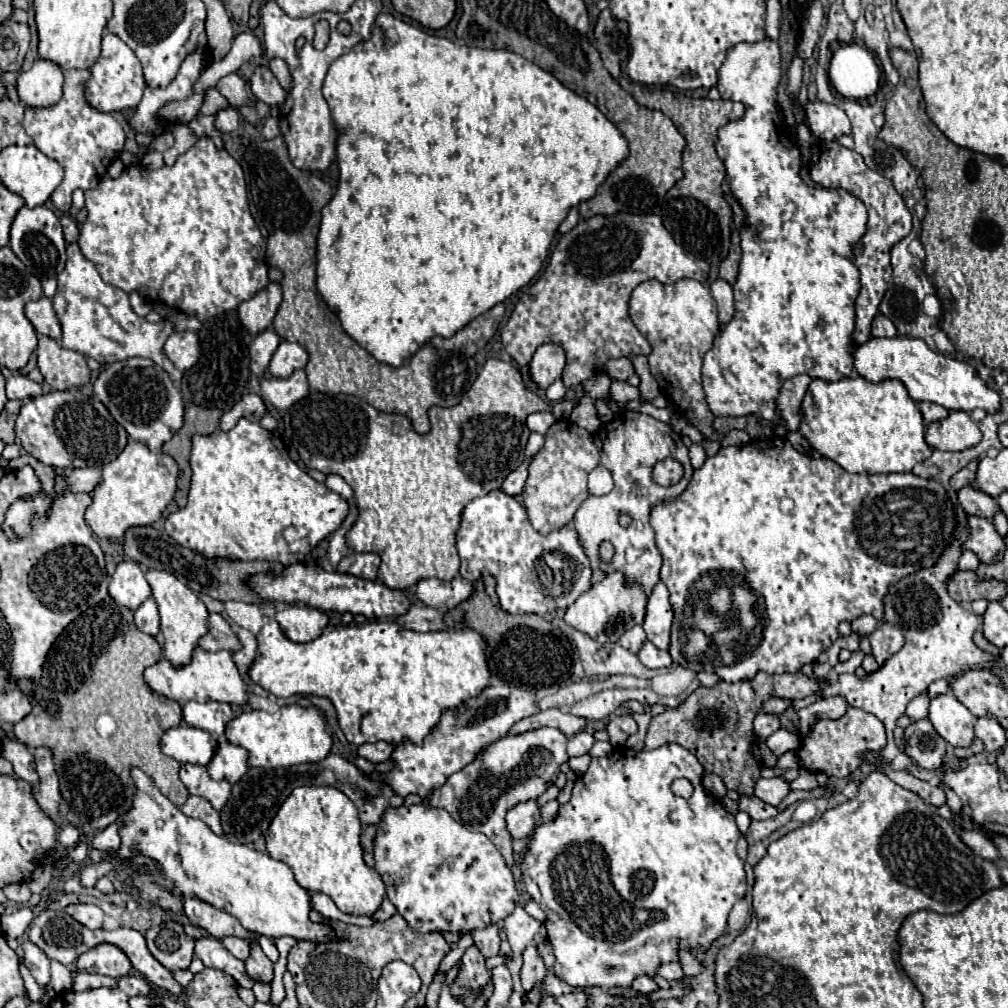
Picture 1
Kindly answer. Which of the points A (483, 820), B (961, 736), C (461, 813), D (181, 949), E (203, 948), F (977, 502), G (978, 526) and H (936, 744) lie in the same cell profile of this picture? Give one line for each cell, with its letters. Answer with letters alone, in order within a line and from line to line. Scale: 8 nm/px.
A C
B
D
E
F
G
H

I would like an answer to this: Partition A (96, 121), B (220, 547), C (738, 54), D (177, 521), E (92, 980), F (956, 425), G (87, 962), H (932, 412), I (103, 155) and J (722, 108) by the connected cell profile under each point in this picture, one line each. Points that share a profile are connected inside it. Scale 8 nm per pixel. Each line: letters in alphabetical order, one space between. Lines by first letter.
A I
B D
C
E
F
G
H
J

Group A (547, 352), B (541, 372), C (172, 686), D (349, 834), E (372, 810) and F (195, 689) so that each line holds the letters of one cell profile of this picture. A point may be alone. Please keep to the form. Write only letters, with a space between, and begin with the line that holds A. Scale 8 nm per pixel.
A B
C F
D
E

